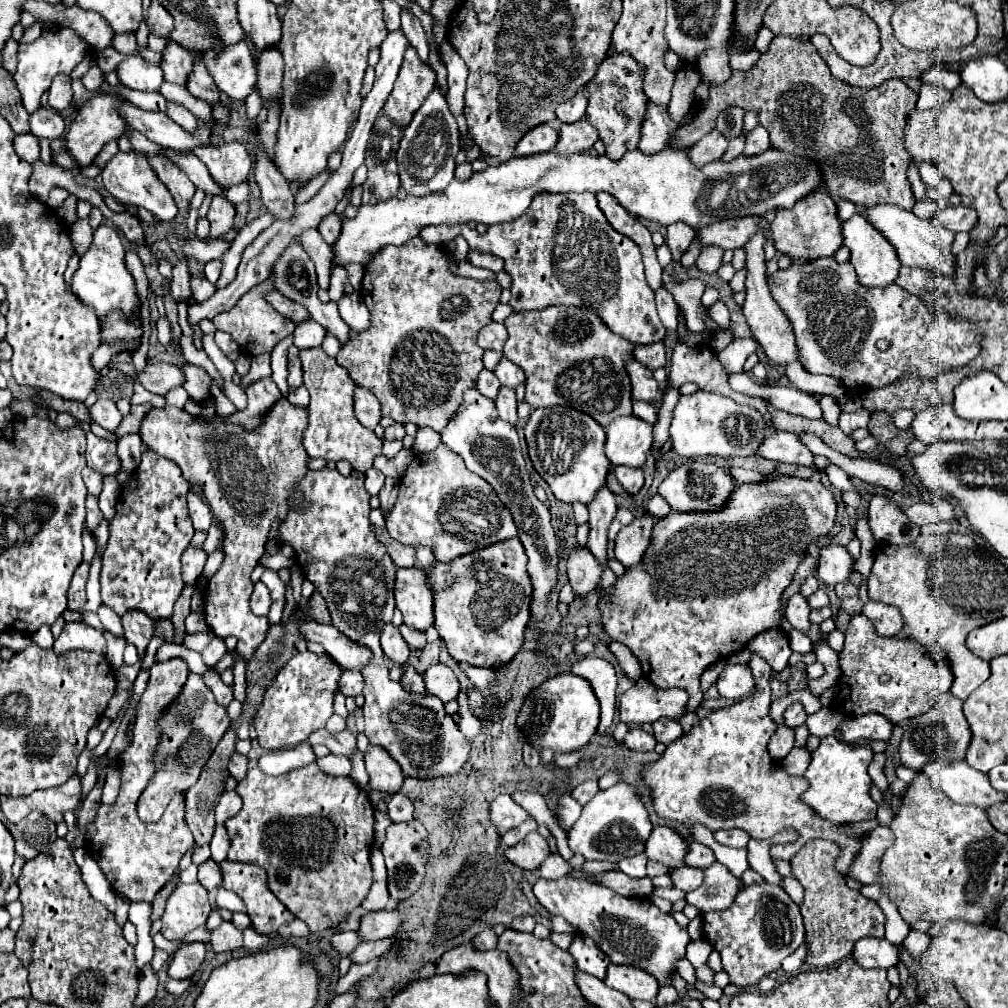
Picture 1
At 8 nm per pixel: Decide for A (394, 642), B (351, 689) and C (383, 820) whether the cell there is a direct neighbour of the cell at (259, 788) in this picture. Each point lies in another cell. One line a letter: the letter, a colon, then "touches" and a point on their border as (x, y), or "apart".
A: apart
B: apart
C: touches (373, 827)

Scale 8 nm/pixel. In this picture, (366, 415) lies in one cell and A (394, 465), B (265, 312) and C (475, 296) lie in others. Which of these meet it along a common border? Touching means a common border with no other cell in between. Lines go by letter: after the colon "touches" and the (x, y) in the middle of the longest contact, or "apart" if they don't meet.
A: apart
B: apart
C: touches (374, 396)

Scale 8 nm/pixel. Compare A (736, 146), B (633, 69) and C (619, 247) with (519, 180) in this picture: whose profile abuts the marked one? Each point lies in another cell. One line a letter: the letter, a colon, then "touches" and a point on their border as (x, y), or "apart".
A: touches (731, 160)
B: touches (621, 156)
C: touches (529, 204)

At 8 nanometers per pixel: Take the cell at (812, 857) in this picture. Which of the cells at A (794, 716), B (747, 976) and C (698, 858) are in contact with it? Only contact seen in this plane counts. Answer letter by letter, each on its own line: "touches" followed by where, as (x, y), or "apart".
A: apart
B: touches (802, 922)
C: apart

